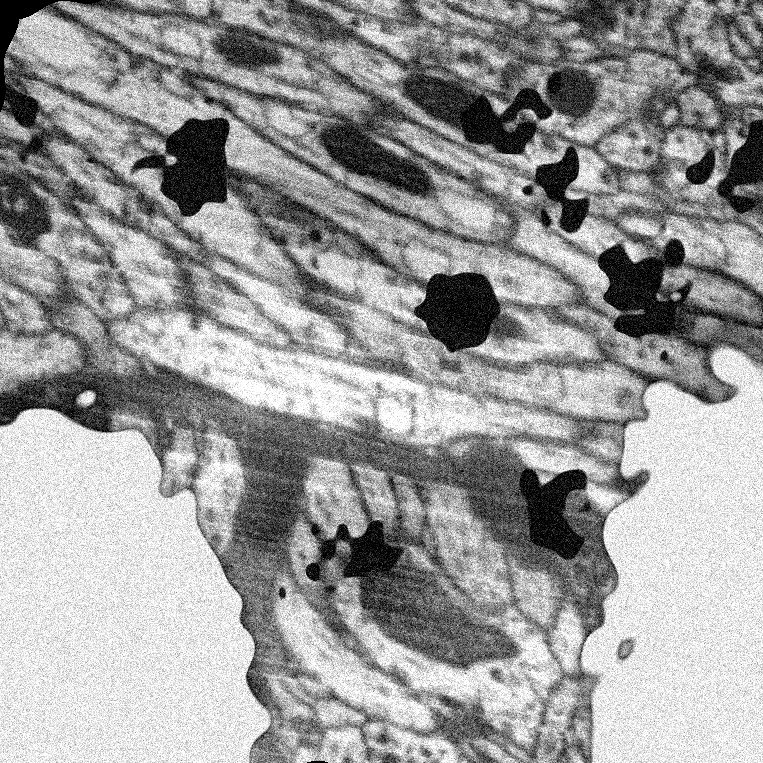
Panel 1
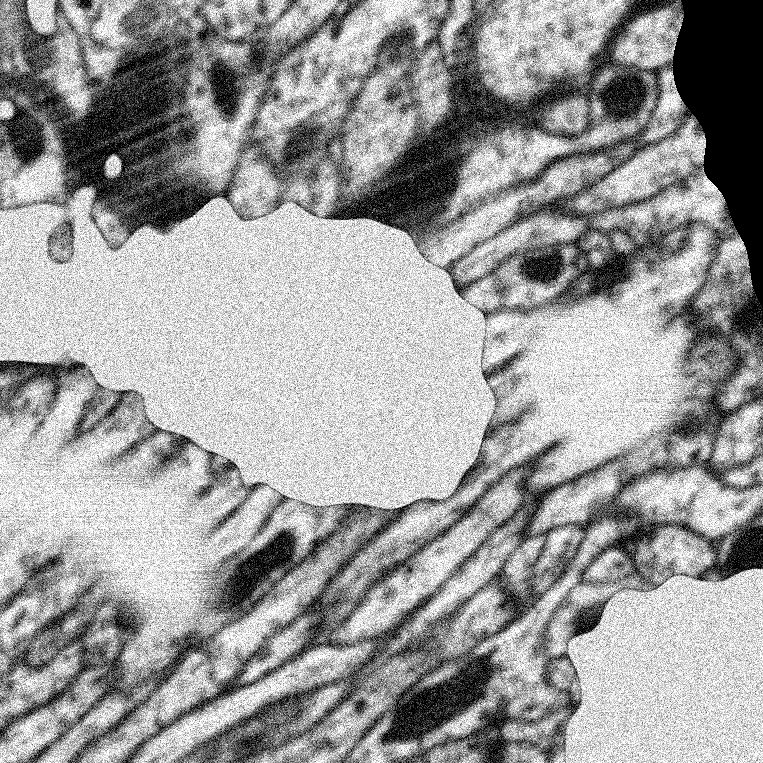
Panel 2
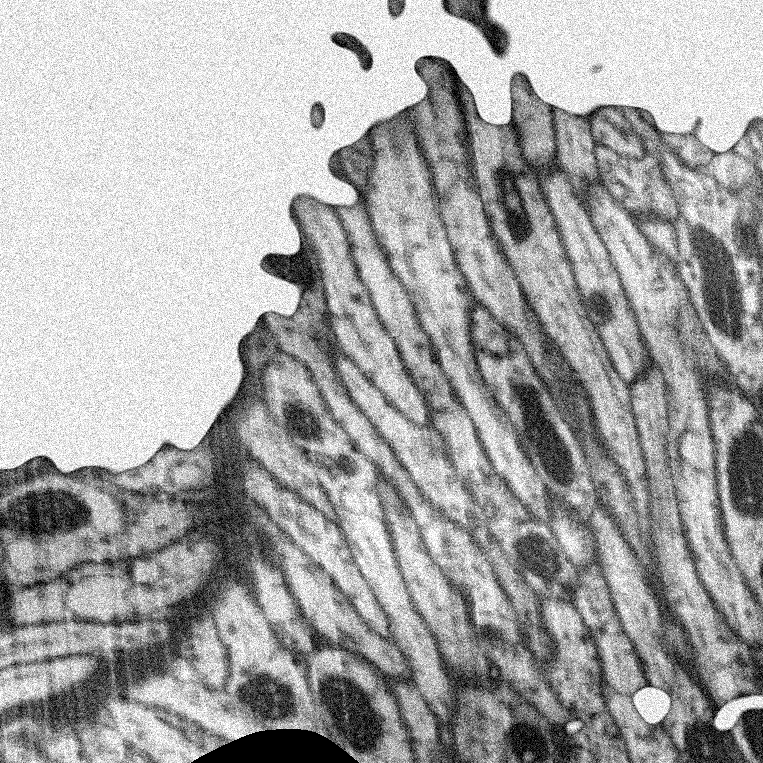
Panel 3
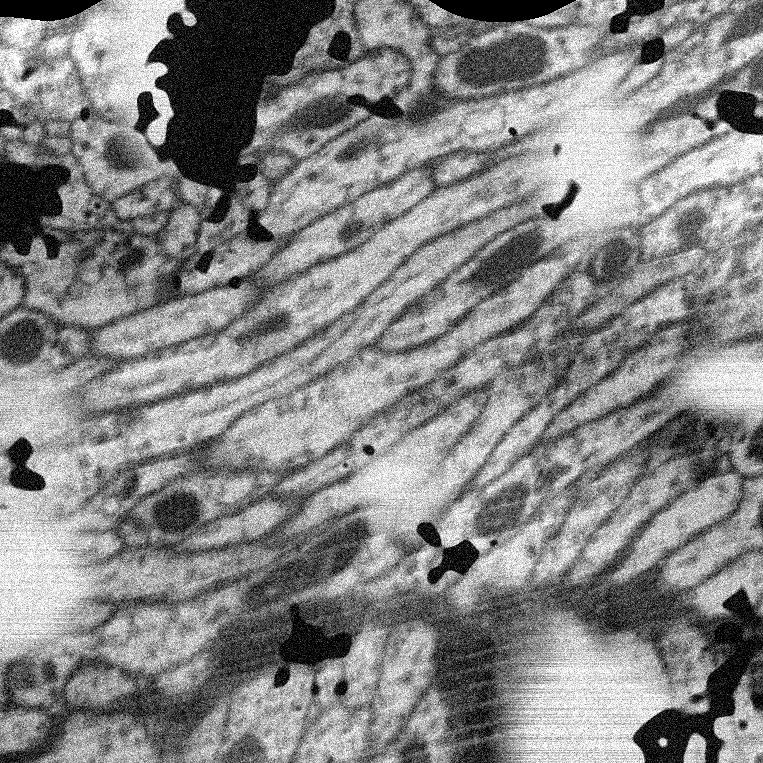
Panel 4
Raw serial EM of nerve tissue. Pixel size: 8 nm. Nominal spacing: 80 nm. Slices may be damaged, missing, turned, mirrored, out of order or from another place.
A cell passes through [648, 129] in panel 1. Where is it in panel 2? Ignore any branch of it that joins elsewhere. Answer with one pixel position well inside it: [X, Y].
[613, 563]

